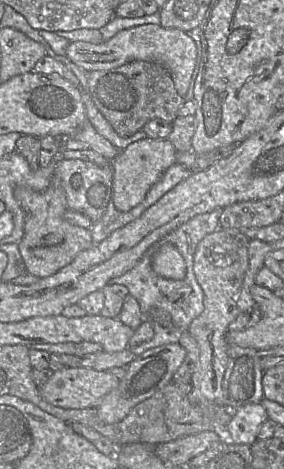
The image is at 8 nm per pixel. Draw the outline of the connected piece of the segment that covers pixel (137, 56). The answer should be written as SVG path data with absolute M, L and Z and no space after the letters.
M146 24L122 30L110 40L100 44L83 41L70 42L65 56L86 71L108 71L137 60L159 63L168 69L177 92L184 97L188 93L196 66L197 47L195 41L180 29Z

